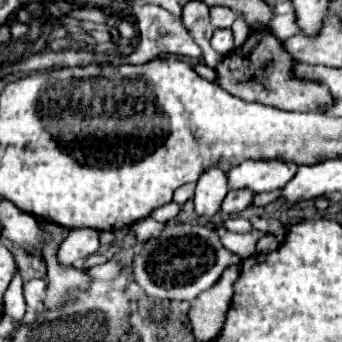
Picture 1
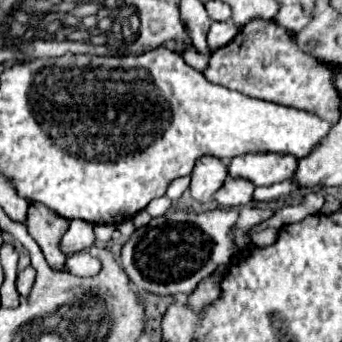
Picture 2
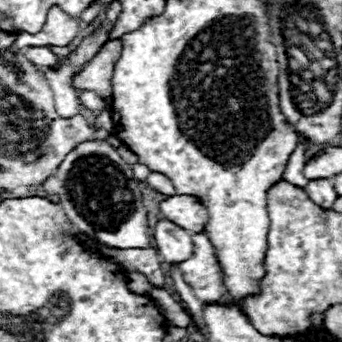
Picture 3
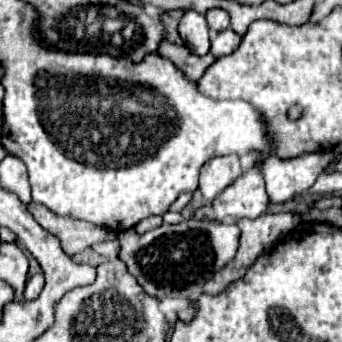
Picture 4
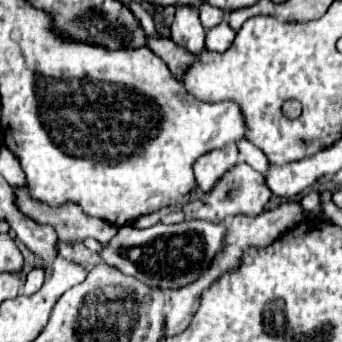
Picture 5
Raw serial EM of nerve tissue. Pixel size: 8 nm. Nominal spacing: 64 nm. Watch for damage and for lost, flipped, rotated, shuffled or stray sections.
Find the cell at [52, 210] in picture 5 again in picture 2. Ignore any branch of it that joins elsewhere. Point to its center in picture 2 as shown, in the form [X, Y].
[47, 228]

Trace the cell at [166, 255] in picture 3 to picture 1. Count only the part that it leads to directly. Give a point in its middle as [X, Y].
[238, 200]

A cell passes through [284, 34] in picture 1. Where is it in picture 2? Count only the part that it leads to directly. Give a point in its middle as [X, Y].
[293, 18]

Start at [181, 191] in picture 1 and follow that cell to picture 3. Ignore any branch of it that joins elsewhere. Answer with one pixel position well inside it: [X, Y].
[158, 183]

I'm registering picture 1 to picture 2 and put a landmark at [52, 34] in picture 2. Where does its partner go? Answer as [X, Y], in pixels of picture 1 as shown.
[54, 43]

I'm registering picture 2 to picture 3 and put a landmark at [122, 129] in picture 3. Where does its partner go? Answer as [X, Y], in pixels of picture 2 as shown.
[114, 215]

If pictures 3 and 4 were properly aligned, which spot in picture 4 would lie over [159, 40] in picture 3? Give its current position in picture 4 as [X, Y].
[43, 170]

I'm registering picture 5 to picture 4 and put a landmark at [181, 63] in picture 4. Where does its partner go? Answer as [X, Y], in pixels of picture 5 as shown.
[177, 61]

